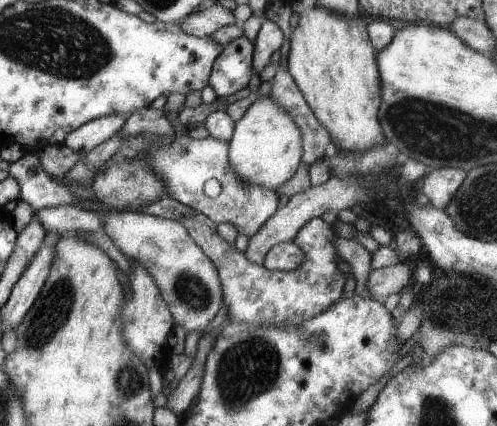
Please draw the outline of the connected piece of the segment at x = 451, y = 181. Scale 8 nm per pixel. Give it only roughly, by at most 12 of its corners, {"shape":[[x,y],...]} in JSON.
{"shape":[[438,168],[422,181],[429,205],[446,207],[465,171]]}

